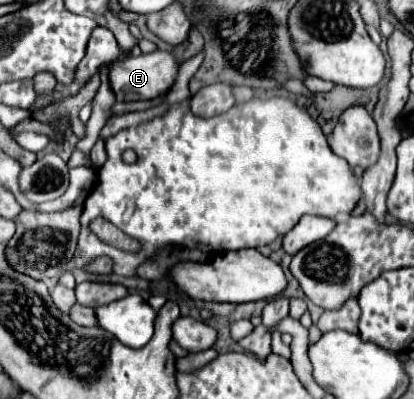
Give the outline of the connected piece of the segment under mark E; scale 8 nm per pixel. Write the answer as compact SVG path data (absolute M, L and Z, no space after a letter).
M157 49L153 53L139 55L139 57L129 55L127 59L113 63L109 81L111 81L111 89L117 95L117 101L149 101L167 93L173 87L177 73L179 73L179 61L175 59L175 55L171 51Z

